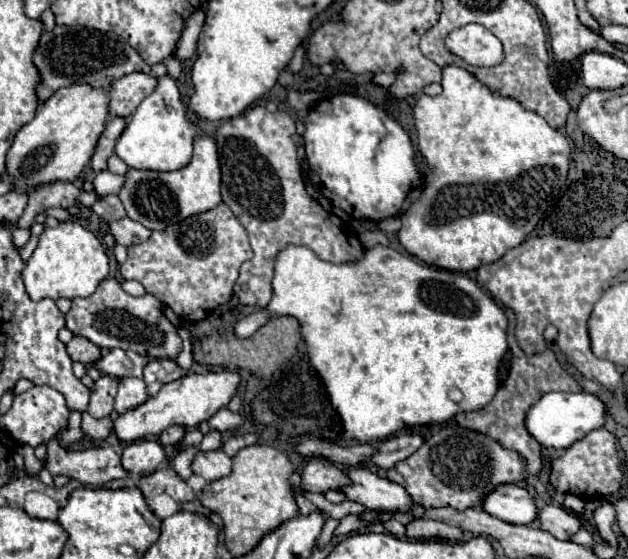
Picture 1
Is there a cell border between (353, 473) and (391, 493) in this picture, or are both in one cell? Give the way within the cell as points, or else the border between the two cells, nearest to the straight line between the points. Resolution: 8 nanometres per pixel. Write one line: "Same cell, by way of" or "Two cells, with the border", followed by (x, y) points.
Same cell, by way of (391, 492)

